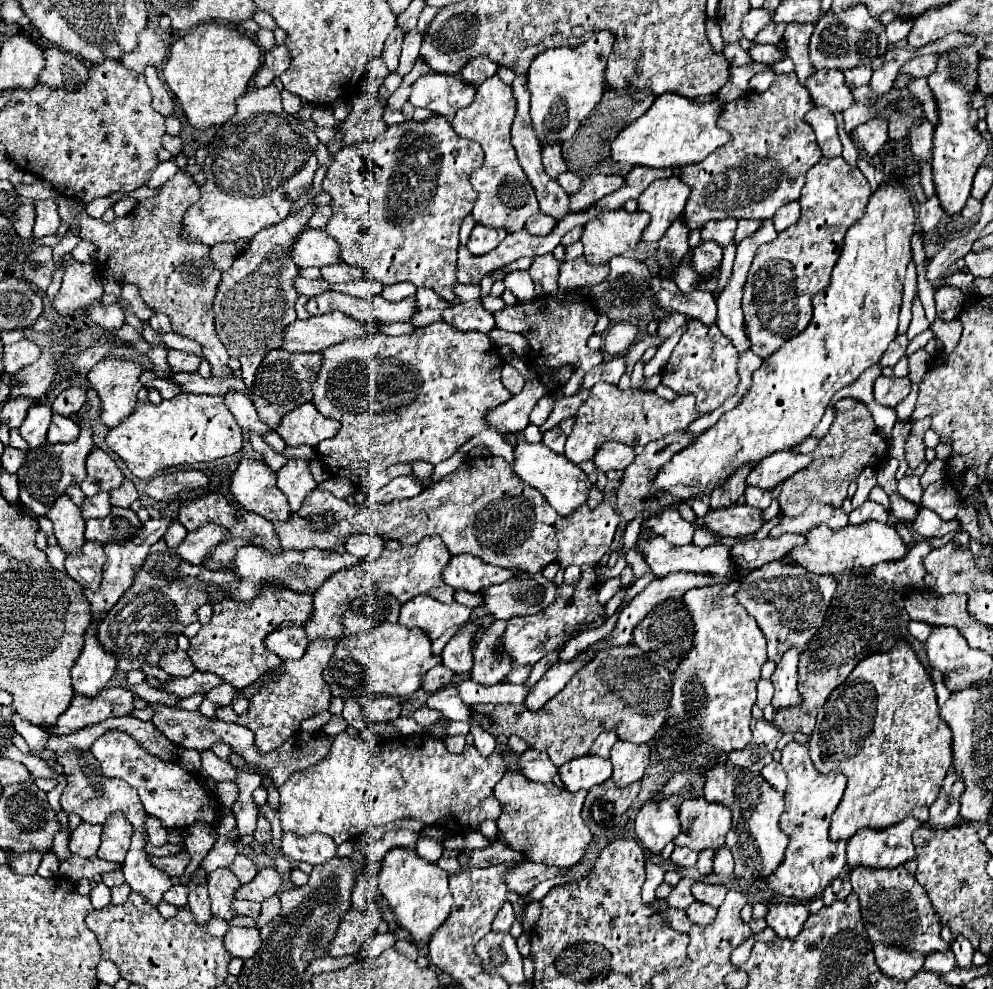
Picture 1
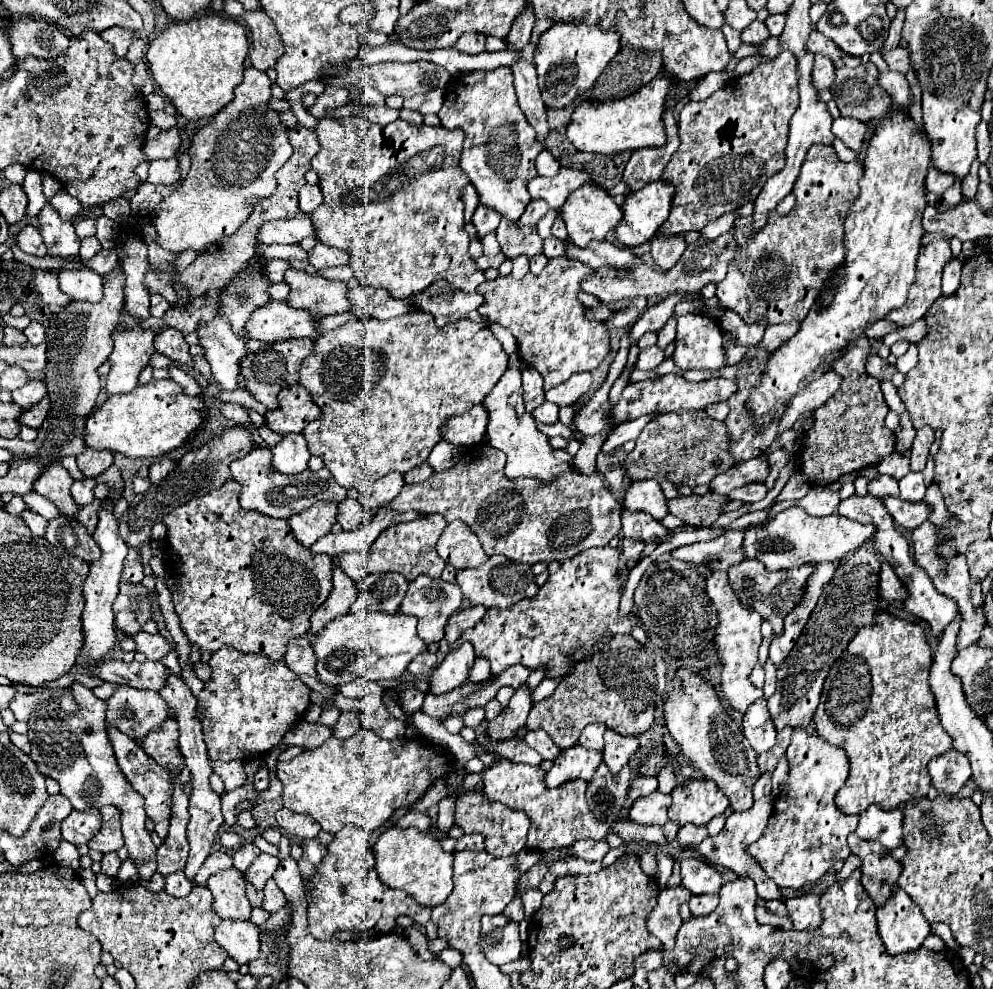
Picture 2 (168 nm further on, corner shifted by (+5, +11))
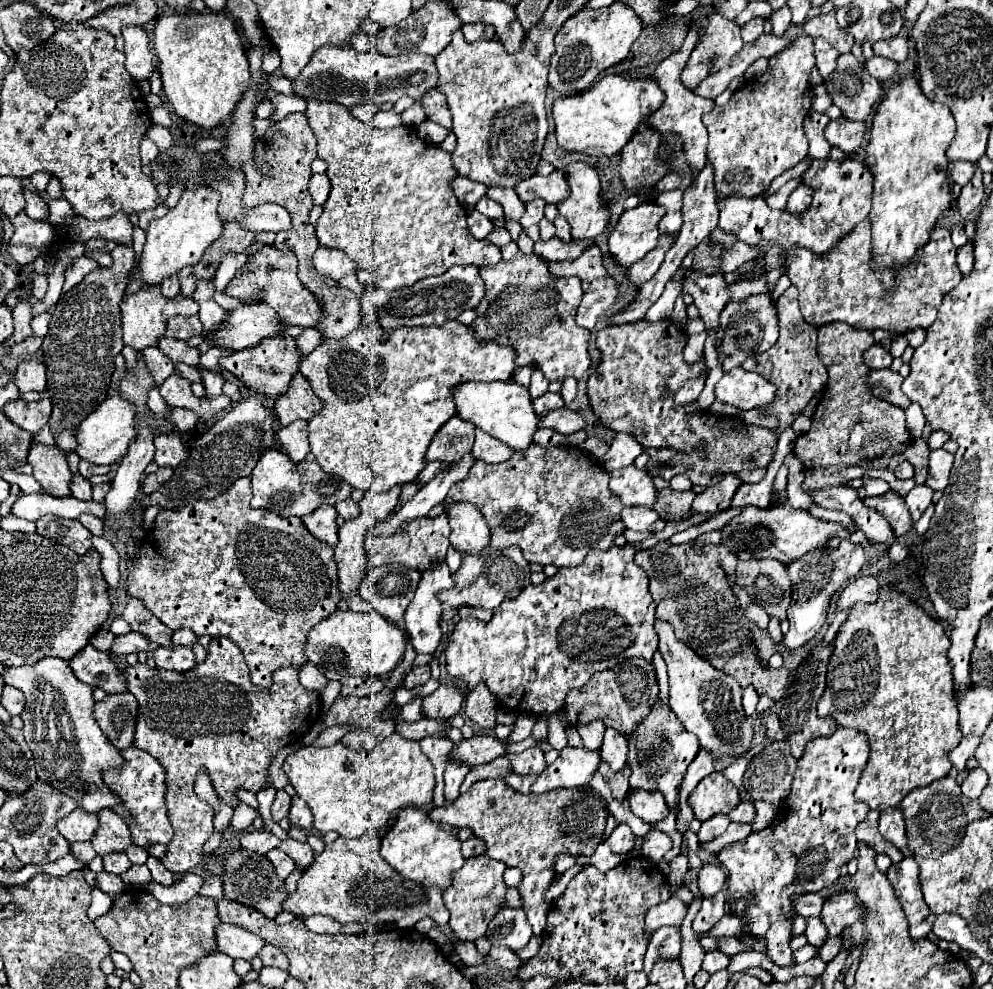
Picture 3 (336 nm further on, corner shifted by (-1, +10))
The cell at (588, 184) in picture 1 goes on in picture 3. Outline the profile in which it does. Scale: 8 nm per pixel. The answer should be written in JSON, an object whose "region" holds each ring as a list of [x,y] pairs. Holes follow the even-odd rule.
{"region":[[[554,170],[550,176],[534,174],[532,178],[520,182],[520,186],[516,186],[516,192],[522,202],[544,198],[548,204],[558,204],[570,196],[568,178],[564,170]]]}

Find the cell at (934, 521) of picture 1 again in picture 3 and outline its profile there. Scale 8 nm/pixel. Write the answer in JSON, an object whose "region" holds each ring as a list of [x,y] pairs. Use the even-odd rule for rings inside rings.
{"region":[[[886,492],[876,498],[864,498],[864,504],[878,510],[890,522],[896,536],[902,536],[908,530],[912,530],[912,524],[914,524],[912,516],[908,514],[904,498],[898,496],[896,492]]]}

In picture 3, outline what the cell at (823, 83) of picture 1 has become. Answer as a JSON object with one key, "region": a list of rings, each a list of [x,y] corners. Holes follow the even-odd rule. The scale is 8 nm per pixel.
{"region":[[[816,40],[814,56],[816,56],[816,68],[820,70],[820,76],[826,80],[832,74],[832,70],[836,70],[836,60],[840,54],[836,54],[836,50],[828,42]]]}

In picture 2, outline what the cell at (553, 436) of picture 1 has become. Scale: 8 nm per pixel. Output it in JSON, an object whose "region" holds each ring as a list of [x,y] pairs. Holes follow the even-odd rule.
{"region":[[[544,401],[538,409],[532,411],[532,415],[542,423],[556,423],[558,421],[558,405]]]}

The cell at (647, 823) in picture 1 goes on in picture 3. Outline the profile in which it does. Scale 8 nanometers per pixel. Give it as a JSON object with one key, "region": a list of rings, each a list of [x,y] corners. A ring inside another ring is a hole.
{"region":[[[636,790],[630,796],[630,810],[642,818],[648,824],[656,824],[660,820],[664,820],[670,814],[668,804],[664,802],[662,794],[656,792],[644,792],[644,790]]]}

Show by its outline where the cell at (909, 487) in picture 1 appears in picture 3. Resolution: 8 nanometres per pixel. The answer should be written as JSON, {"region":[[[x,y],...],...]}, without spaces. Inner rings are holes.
{"region":[[[920,484],[920,486],[914,486],[906,496],[906,506],[912,514],[912,520],[916,522],[920,518],[920,514],[932,504],[932,490],[926,486],[926,484]]]}

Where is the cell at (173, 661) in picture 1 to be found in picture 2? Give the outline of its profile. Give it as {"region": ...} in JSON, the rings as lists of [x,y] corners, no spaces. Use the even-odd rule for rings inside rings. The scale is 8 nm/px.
{"region":[[[136,633],[132,639],[136,643],[136,651],[144,653],[150,661],[160,661],[172,649],[170,643],[160,633],[156,633],[156,635]]]}

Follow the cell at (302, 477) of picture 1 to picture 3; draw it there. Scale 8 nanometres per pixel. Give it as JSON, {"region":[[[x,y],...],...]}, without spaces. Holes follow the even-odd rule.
{"region":[[[292,422],[286,428],[282,428],[278,432],[278,440],[282,444],[282,448],[286,450],[288,458],[292,458],[292,462],[304,462],[306,454],[310,452],[310,444],[308,444],[308,422]]]}

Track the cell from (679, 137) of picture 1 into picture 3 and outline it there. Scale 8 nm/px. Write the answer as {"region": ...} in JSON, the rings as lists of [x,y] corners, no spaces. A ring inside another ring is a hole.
{"region":[[[608,74],[598,80],[590,90],[556,98],[552,116],[556,122],[558,144],[564,150],[582,152],[590,156],[614,156],[632,140],[636,128],[648,122],[664,102],[664,92],[656,80],[626,80],[616,74]]]}

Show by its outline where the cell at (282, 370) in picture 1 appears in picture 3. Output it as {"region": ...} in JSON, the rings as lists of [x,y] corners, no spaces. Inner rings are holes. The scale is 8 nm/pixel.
{"region":[[[276,336],[276,338],[268,338],[266,342],[260,342],[260,346],[252,348],[252,350],[240,350],[230,356],[222,356],[220,366],[226,368],[228,372],[232,372],[238,380],[242,380],[246,386],[254,388],[256,392],[260,392],[268,398],[278,398],[280,394],[284,394],[284,390],[288,388],[288,382],[298,372],[300,360],[302,360],[302,356],[298,352],[294,338]]]}

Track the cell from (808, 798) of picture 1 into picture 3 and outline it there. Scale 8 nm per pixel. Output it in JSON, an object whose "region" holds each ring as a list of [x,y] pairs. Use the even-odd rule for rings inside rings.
{"region":[[[838,728],[828,738],[814,738],[812,742],[806,744],[804,754],[798,758],[792,790],[786,796],[786,800],[780,804],[780,814],[774,818],[774,822],[768,828],[760,832],[752,832],[748,838],[732,842],[718,852],[718,862],[722,864],[728,876],[730,902],[734,902],[736,898],[748,898],[748,914],[742,918],[746,922],[744,932],[758,938],[766,938],[768,956],[780,968],[796,966],[788,944],[792,938],[790,918],[794,916],[790,908],[792,894],[820,892],[840,876],[840,868],[848,860],[858,856],[854,830],[866,818],[870,808],[854,800],[854,790],[858,786],[862,770],[866,768],[868,752],[870,752],[868,740],[864,738],[864,734],[856,730]]]}

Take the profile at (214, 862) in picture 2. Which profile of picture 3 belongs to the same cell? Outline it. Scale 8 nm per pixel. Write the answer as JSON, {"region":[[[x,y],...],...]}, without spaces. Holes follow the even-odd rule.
{"region":[[[212,874],[212,876],[208,876],[206,880],[204,880],[204,884],[202,884],[202,888],[200,888],[200,894],[202,896],[210,896],[212,900],[216,900],[216,898],[222,898],[224,896],[224,888],[222,888],[222,874]]]}

